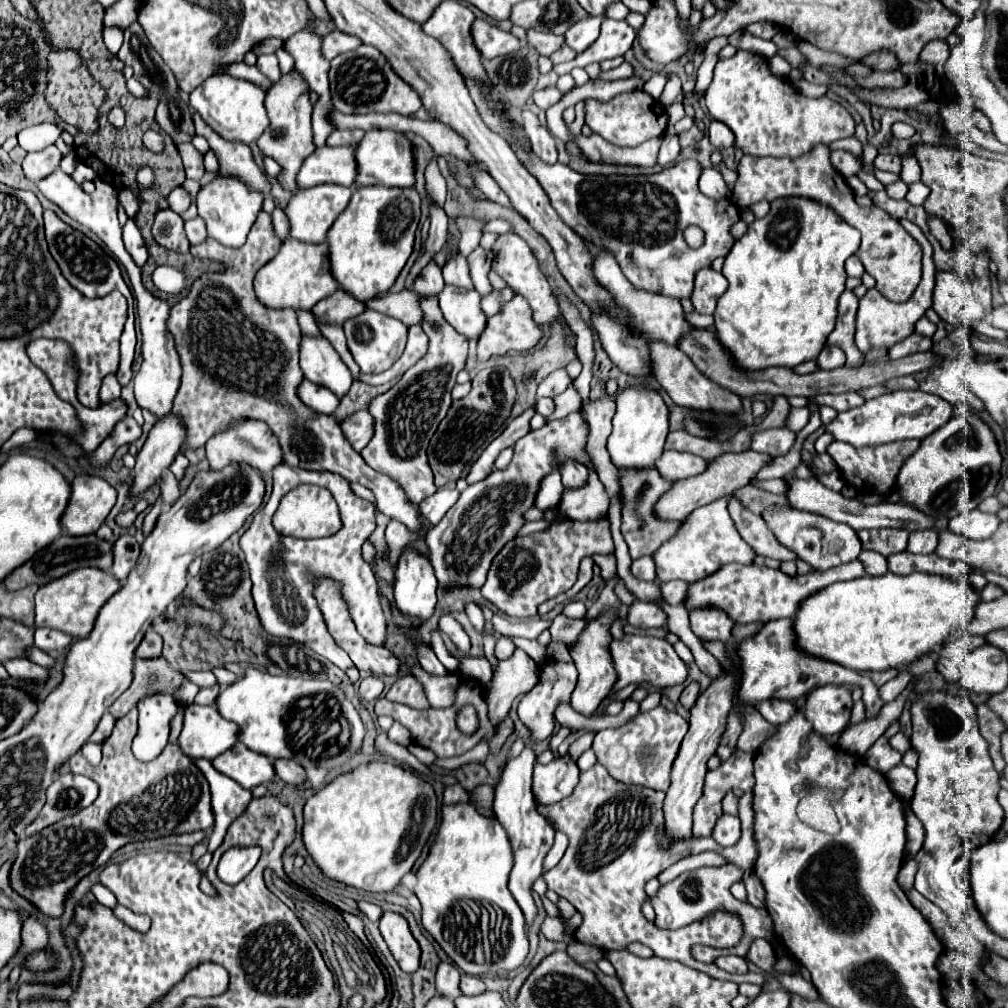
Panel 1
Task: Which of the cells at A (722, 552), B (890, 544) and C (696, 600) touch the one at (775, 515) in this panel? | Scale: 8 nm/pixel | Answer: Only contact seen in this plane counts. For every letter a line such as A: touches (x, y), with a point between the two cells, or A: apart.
A: apart
B: touches (859, 540)
C: touches (835, 566)

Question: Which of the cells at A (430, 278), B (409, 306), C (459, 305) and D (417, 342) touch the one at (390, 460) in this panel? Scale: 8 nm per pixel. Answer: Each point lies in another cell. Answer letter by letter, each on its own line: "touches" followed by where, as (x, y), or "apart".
A: touches (429, 297)
B: touches (421, 311)
C: touches (450, 323)
D: touches (425, 352)

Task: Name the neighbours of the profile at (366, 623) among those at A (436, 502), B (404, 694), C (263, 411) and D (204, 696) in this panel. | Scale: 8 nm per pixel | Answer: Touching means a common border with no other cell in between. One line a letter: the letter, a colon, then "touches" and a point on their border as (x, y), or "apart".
A: apart
B: apart
C: touches (317, 470)
D: apart

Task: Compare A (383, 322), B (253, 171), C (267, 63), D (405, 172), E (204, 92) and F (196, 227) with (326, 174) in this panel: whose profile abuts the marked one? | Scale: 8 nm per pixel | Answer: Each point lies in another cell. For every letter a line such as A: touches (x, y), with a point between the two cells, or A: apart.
A: apart
B: apart
C: apart
D: touches (356, 166)
E: apart
F: apart

